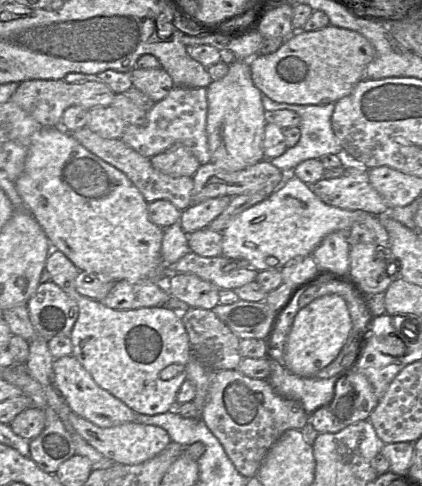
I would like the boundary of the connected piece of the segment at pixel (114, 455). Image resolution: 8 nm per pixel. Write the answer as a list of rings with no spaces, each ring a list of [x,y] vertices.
[[[72,410],[68,417],[75,431],[93,448],[115,464],[137,465],[154,458],[171,442],[169,434],[162,428],[129,422],[109,428],[98,427],[78,416]]]

